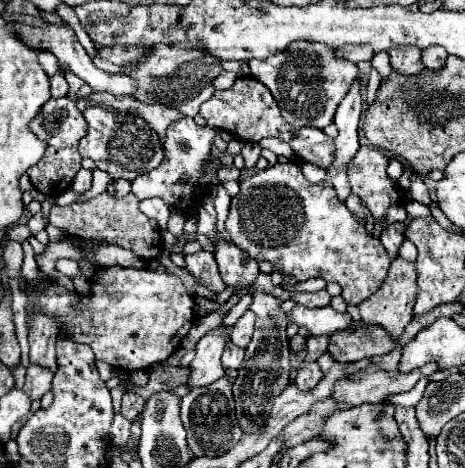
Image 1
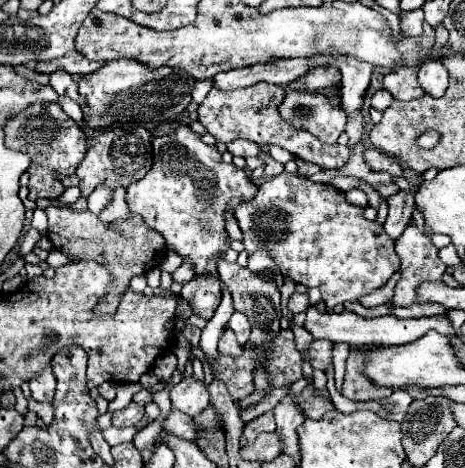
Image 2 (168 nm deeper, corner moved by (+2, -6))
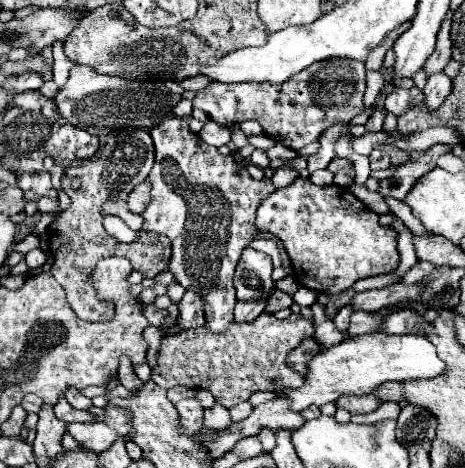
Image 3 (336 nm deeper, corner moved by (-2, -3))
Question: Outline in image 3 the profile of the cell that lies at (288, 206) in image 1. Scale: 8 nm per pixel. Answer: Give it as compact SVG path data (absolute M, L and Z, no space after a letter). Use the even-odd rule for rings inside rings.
M296 178L290 186L260 202L254 224L258 230L268 230L282 240L298 282L316 292L334 296L352 288L360 278L394 272L400 262L396 232L384 228L376 212L336 184L316 186L310 180Z

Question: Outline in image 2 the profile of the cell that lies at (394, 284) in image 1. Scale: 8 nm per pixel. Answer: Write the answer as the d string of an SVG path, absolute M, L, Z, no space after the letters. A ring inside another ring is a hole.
M352 349L346 361L346 377L344 377L344 385L340 393L352 401L372 401L372 399L390 397L392 389L372 387L372 383L368 383L368 379L360 375L360 351Z

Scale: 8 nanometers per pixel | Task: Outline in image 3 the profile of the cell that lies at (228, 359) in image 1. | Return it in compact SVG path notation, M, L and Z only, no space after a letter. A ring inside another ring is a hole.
M172 116L164 120L160 126L150 130L150 136L156 146L156 162L146 182L150 184L150 204L142 212L144 232L164 234L172 242L172 258L170 270L174 278L186 288L204 296L206 300L206 320L212 332L224 332L228 324L234 322L234 304L236 294L232 288L234 268L238 264L240 252L252 242L258 234L254 228L254 214L258 204L274 190L272 180L254 180L244 166L238 166L232 156L222 156L218 148L208 146L200 140L196 132L190 130L184 118Z

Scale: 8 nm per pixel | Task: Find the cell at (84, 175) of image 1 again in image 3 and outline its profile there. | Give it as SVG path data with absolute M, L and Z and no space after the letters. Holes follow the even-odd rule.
M40 198L38 200L38 208L40 208L40 212L50 214L50 216L56 216L60 212L58 200L52 200L52 198Z

